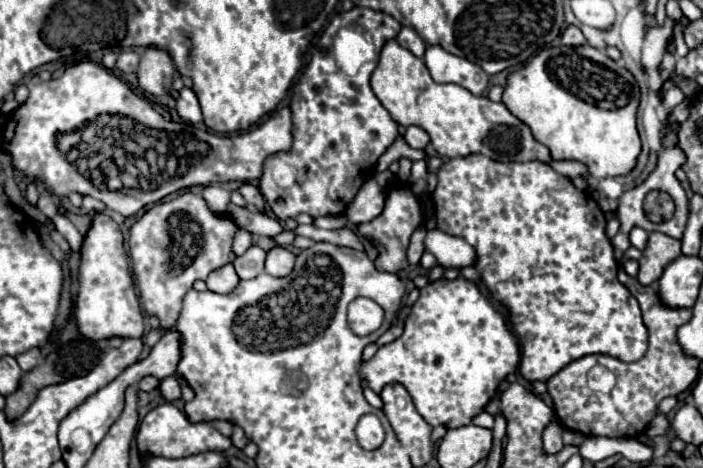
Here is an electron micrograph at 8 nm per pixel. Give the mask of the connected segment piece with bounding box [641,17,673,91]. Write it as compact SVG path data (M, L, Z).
M667 17L663 27L655 27L649 29L645 35L645 45L643 45L643 55L641 55L641 65L649 75L649 89L651 91L659 91L661 83L659 83L659 73L657 67L661 65L663 53L667 49L667 41L673 33L673 21Z

